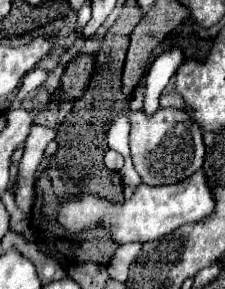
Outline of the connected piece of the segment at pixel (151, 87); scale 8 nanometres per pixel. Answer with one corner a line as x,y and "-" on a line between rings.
170,48
162,54
158,54
150,68
148,68
148,86
146,86
146,100
142,110
146,114
152,114
158,110
158,98
160,92
164,90
164,86
170,82
170,78
174,76
176,68
184,62
184,52
180,48

